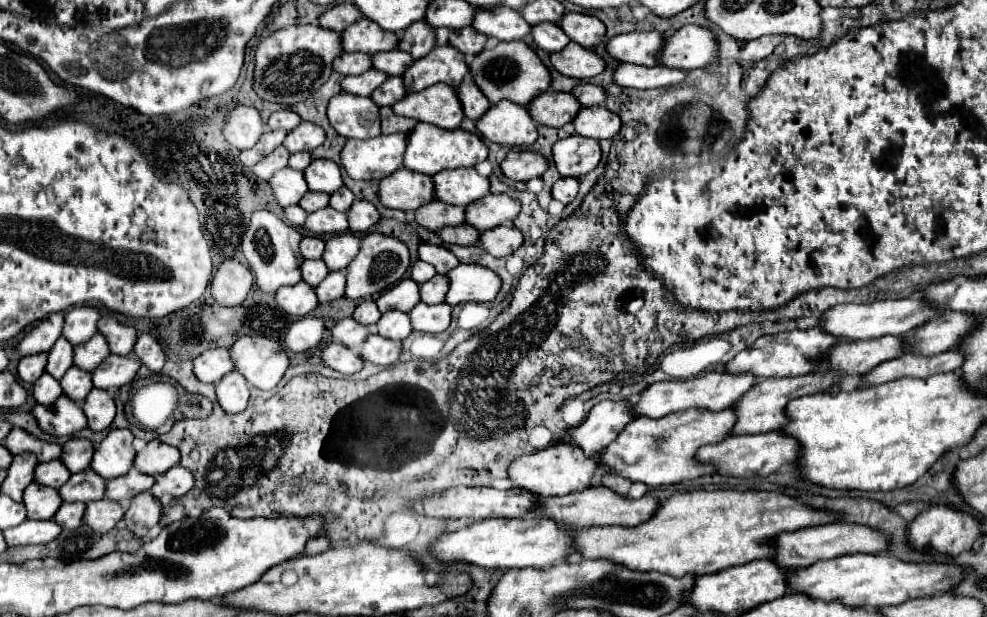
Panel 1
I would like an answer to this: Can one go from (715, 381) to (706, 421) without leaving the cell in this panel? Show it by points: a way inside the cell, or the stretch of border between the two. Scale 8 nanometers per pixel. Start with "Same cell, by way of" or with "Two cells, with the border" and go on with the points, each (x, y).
Two cells, with the border (633, 419), (640, 416), (655, 419), (663, 418), (665, 415), (689, 409), (720, 411), (731, 407)

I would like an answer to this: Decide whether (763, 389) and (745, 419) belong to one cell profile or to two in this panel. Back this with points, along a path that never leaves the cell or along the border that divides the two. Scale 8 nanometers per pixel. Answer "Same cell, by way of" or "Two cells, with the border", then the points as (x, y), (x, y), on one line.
Same cell, by way of (774, 391), (765, 398)

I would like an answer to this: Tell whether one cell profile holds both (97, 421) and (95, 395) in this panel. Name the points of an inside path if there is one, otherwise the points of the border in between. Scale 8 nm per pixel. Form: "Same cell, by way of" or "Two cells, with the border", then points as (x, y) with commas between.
Same cell, by way of (100, 413)

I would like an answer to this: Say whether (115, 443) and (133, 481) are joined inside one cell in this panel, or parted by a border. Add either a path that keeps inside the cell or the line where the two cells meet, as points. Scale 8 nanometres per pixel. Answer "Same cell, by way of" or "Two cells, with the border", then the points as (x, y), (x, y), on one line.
Two cells, with the border (107, 481), (112, 480), (112, 478), (118, 478), (118, 476), (124, 476), (124, 474), (127, 474), (133, 467)

